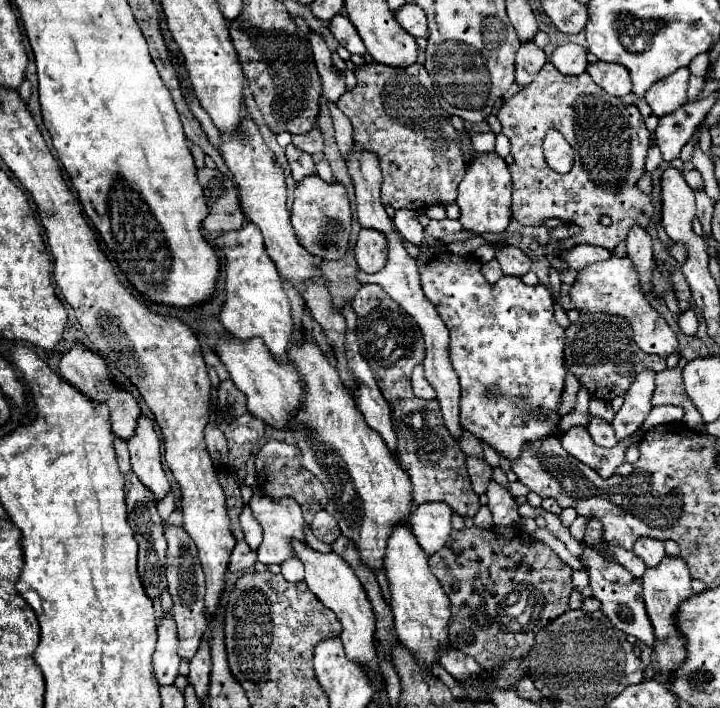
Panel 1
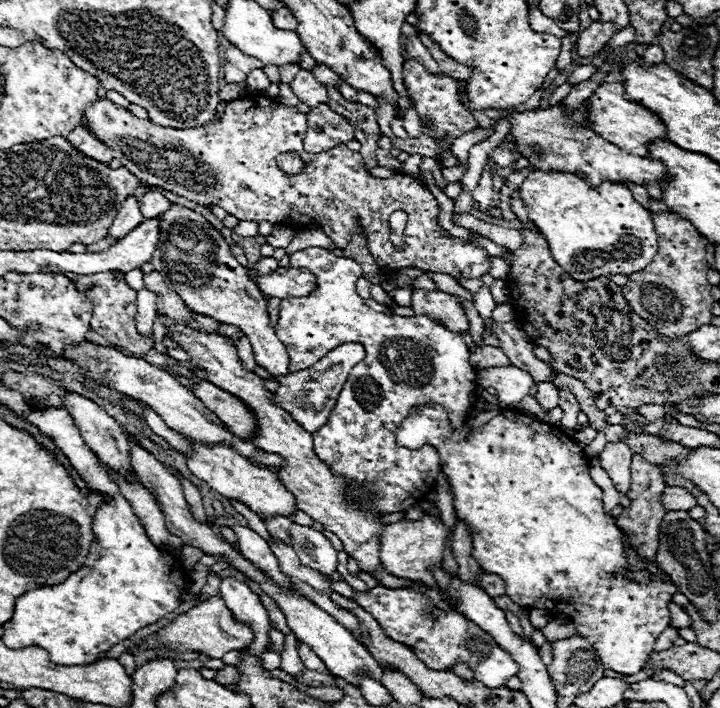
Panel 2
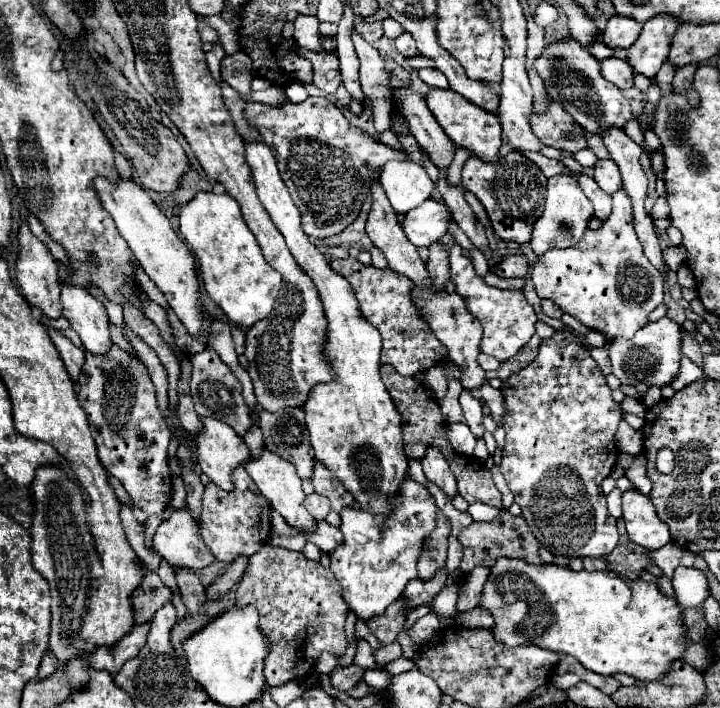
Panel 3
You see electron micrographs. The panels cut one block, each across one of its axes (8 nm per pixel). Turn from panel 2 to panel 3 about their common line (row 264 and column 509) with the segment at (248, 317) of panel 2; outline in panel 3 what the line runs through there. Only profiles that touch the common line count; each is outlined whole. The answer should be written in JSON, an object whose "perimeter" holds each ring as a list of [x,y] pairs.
{"perimeter":[[[518,152],[504,156],[504,168],[490,168],[482,160],[468,160],[462,170],[462,186],[482,202],[494,234],[502,242],[528,242],[528,236],[532,236],[532,220],[536,220],[540,208],[544,208],[546,182],[540,168]]]}

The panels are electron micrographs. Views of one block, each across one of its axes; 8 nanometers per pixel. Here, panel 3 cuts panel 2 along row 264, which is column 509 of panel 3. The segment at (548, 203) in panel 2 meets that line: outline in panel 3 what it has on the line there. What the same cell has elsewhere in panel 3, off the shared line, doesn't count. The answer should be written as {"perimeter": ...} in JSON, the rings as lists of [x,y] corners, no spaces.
{"perimeter":[[[500,558],[492,566],[488,582],[484,586],[480,606],[490,610],[496,624],[494,636],[508,648],[522,644],[536,644],[560,654],[574,656],[584,668],[612,676],[628,674],[636,680],[654,682],[660,680],[676,660],[682,660],[688,642],[688,626],[682,618],[682,608],[674,598],[666,598],[658,584],[644,580],[630,580],[612,572],[572,572],[558,564],[528,564],[524,560]]]}

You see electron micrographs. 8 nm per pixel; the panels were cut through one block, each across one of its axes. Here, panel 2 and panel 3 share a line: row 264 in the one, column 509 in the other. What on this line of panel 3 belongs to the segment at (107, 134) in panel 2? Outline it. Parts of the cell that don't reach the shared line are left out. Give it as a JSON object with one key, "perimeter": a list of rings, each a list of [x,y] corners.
{"perimeter":[[[558,330],[554,338],[544,340],[536,360],[524,368],[520,376],[506,380],[502,390],[506,402],[506,446],[500,468],[508,488],[514,494],[514,502],[520,504],[522,516],[532,528],[534,536],[554,556],[608,556],[618,544],[618,530],[616,520],[606,508],[606,496],[600,490],[600,482],[610,474],[618,460],[614,434],[622,420],[622,412],[620,404],[612,400],[612,390],[606,384],[606,376],[600,372],[590,352],[578,344],[576,336],[566,330]]]}

